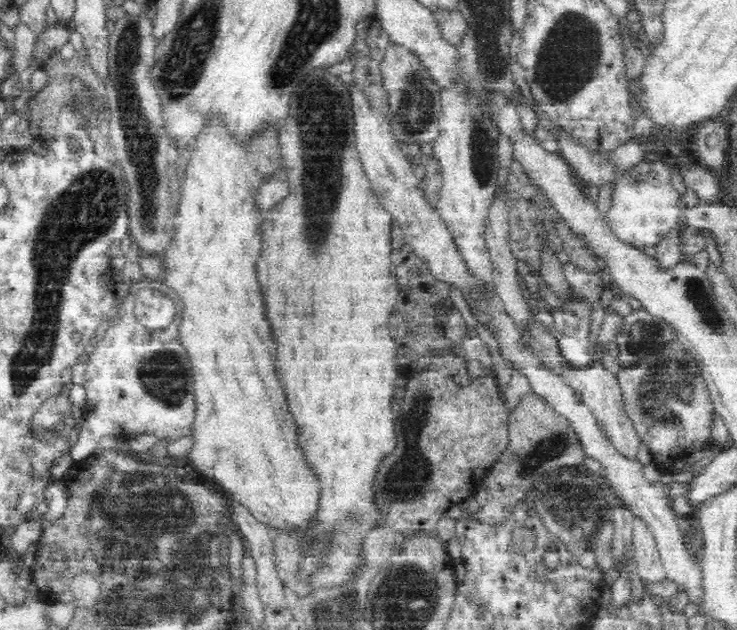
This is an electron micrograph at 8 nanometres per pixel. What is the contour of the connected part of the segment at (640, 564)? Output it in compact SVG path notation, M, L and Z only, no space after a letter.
M638 516L634 517L632 527L630 539L641 580L648 585L655 585L666 580L667 574L656 548L652 531Z

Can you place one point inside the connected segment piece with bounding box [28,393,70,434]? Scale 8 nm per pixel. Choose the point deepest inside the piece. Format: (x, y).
(56, 407)

